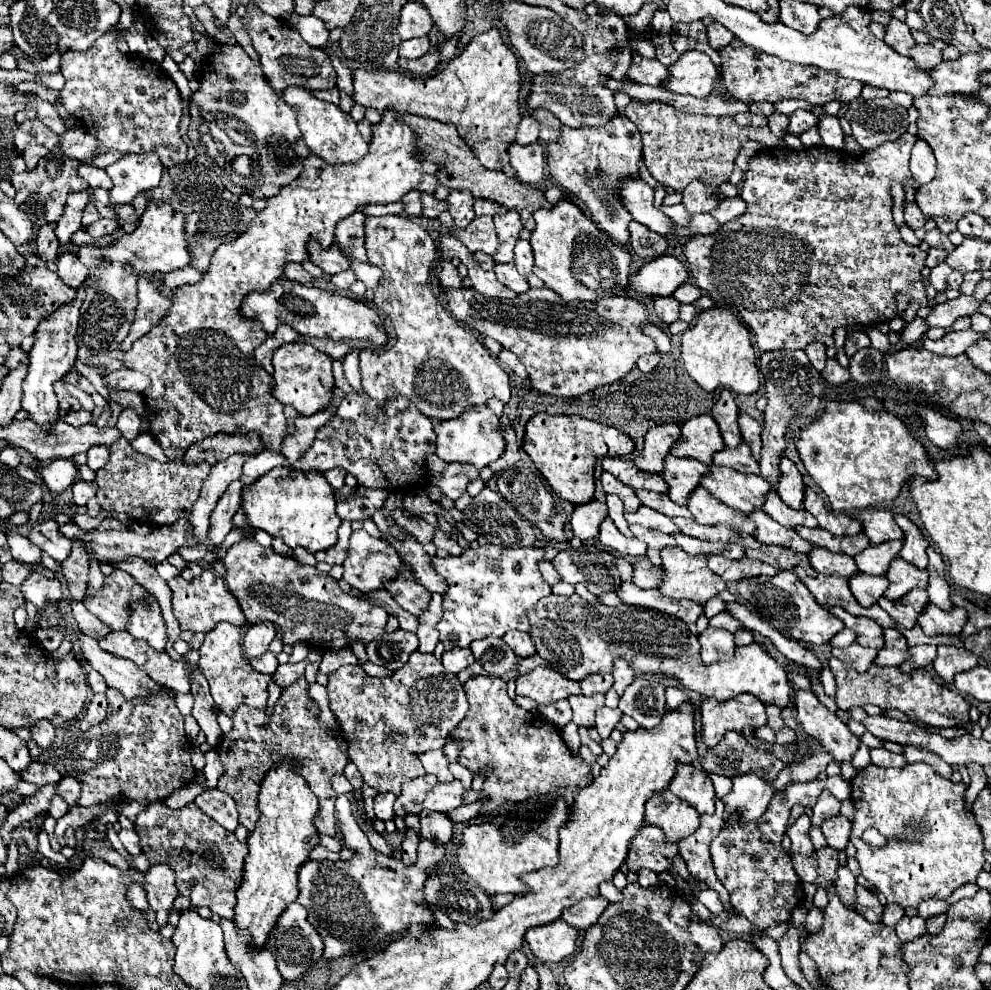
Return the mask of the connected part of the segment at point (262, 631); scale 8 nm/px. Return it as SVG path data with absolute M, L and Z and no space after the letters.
M258 622L250 626L244 634L244 656L248 660L262 656L268 650L274 636L276 636L276 628L268 622Z

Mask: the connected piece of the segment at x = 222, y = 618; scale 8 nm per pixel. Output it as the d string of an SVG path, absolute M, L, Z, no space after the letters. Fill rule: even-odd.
M206 570L202 576L194 578L192 582L186 582L182 576L170 580L172 590L172 612L176 620L180 622L182 630L192 632L208 632L218 622L232 622L236 626L242 626L246 622L236 598L232 598L226 582L212 574L212 570Z

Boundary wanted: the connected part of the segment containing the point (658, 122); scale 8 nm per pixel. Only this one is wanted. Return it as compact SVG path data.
M632 100L624 112L642 134L644 144L644 164L650 174L670 186L676 192L682 192L694 178L700 178L708 184L728 182L734 160L740 148L748 140L758 140L770 148L784 148L786 142L770 132L768 126L740 126L732 116L706 116L706 114L684 114L664 102L638 102Z

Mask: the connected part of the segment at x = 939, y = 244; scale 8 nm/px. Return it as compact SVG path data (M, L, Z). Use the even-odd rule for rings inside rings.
M934 228L934 230L930 230L928 234L926 234L926 238L924 238L932 248L942 248L942 250L946 250L948 254L954 250L954 246L952 246L952 242L948 240L948 236L946 234L942 234L938 228Z

